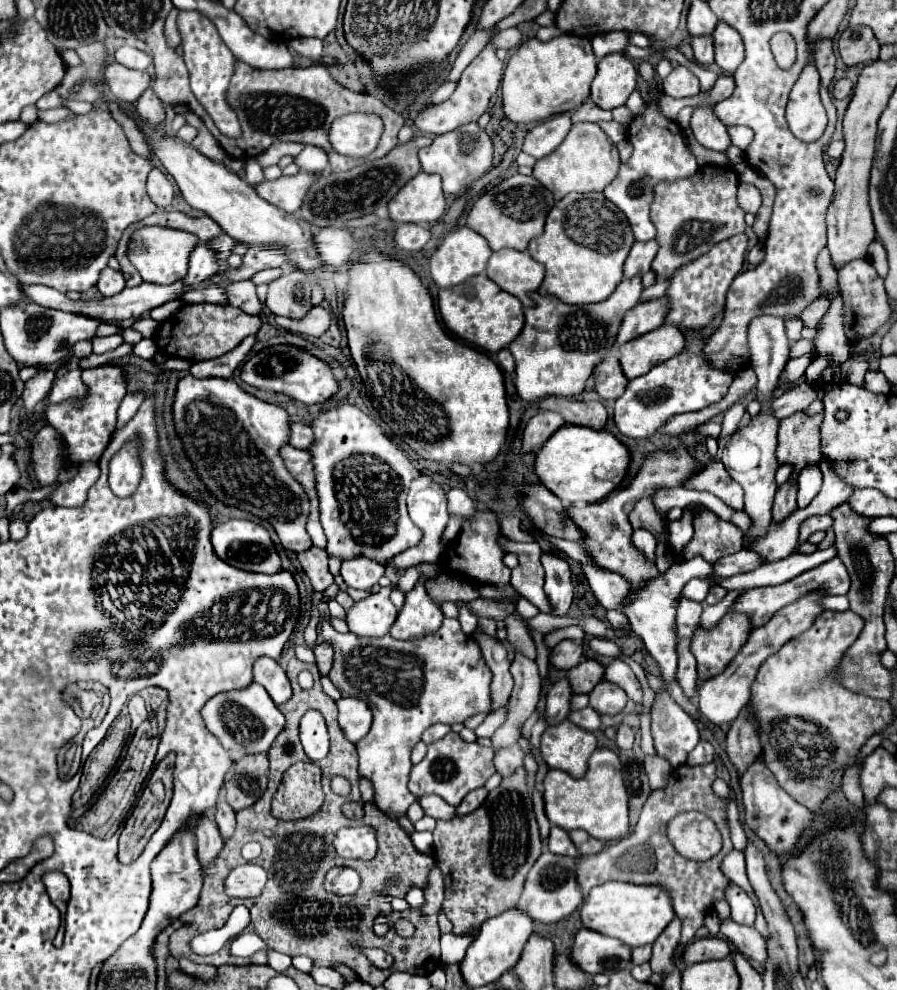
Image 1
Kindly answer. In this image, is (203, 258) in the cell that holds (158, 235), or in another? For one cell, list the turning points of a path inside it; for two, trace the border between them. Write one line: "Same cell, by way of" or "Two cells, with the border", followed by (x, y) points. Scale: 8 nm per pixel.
Two cells, with the border (182, 281), (186, 277), (186, 274), (189, 270), (190, 254), (194, 251), (194, 248), (199, 244), (199, 242)

